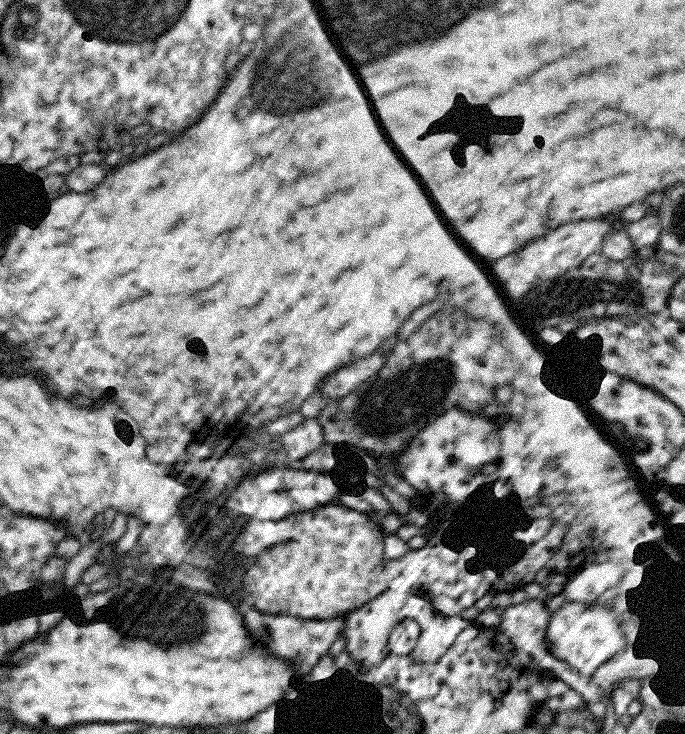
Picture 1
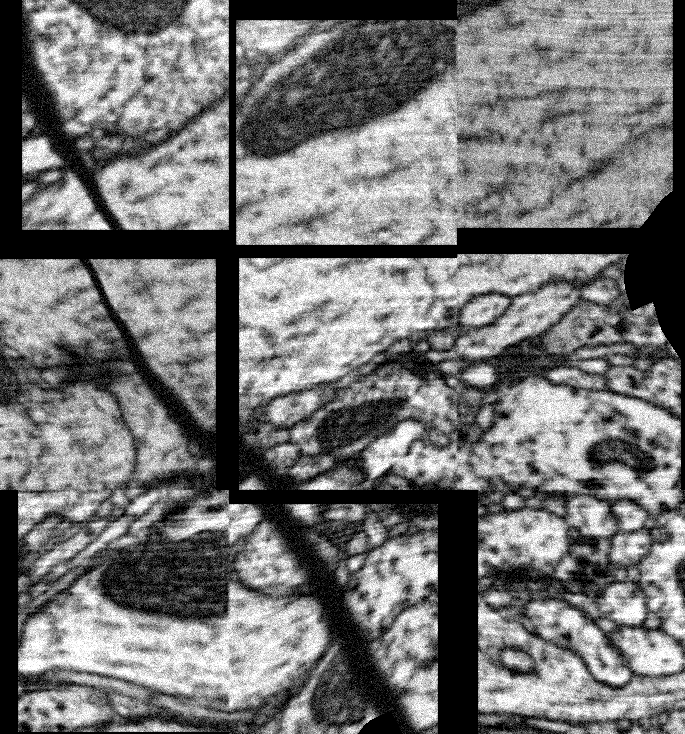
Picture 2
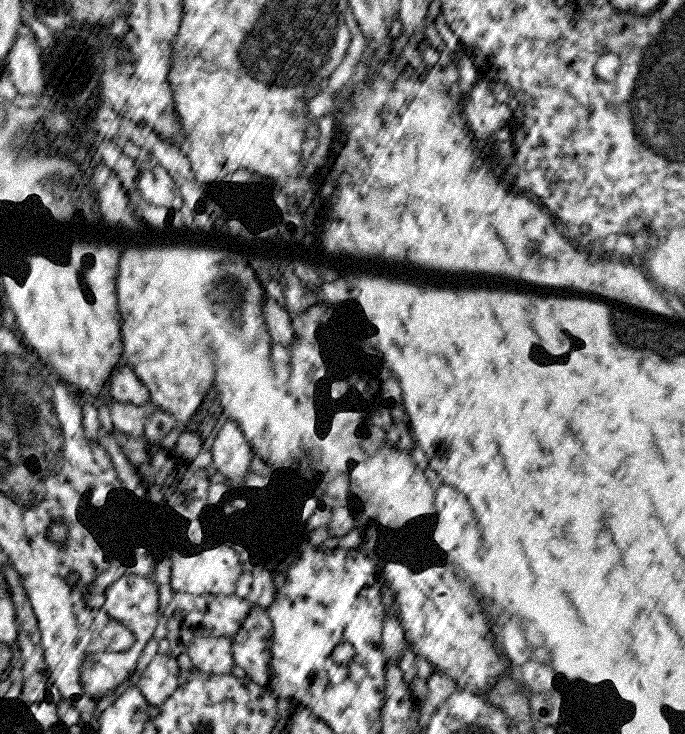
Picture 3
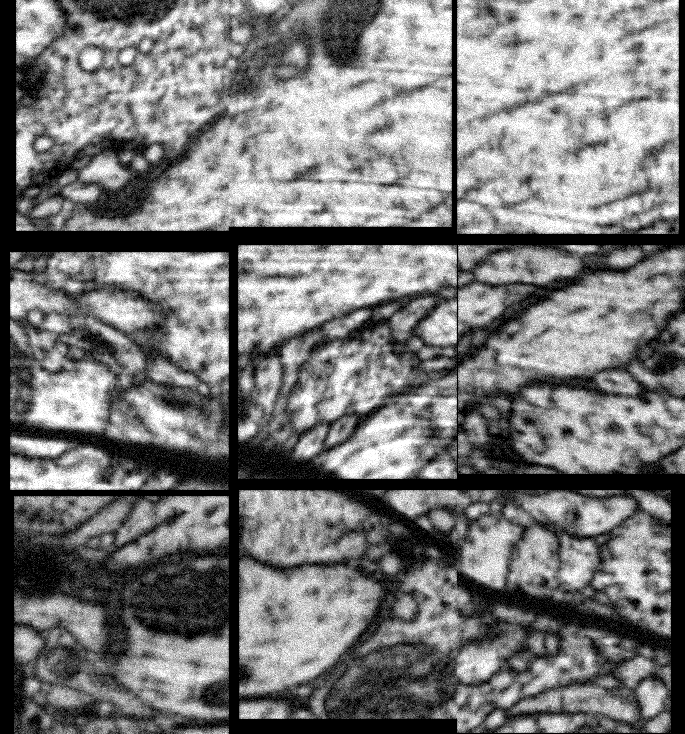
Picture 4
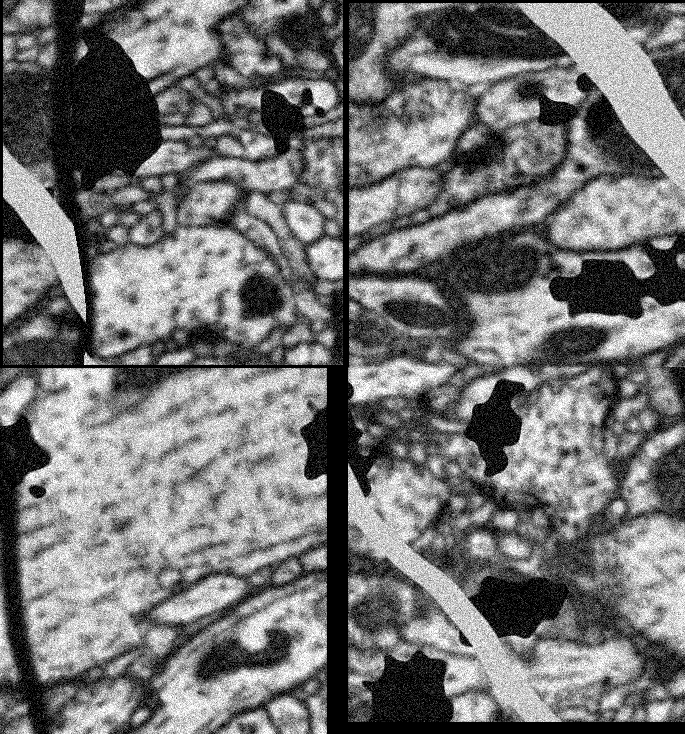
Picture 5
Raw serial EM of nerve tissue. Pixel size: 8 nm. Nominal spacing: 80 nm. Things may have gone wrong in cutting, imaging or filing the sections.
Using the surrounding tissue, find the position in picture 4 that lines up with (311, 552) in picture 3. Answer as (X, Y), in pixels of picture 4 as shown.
(503, 428)

